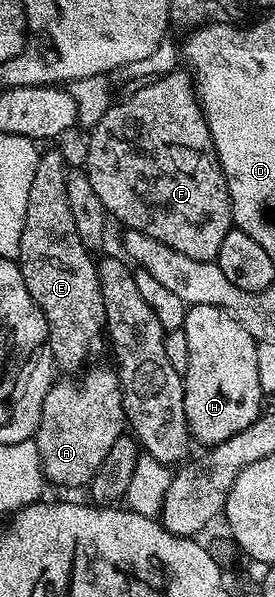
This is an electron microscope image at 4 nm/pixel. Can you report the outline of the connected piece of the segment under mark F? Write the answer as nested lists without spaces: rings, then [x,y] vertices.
[[[177,68],[168,74],[145,81],[139,88],[141,90],[134,91],[129,98],[124,98],[121,102],[119,100],[113,101],[109,110],[98,120],[96,126],[90,130],[90,133],[87,135],[89,136],[88,151],[84,154],[82,169],[87,174],[90,184],[94,187],[98,200],[102,200],[105,210],[108,211],[115,221],[117,218],[121,222],[121,227],[142,232],[146,236],[150,236],[154,240],[174,248],[174,252],[182,252],[194,260],[213,261],[218,248],[222,248],[222,240],[226,240],[226,232],[233,229],[234,226],[232,221],[232,201],[228,195],[228,185],[224,179],[224,173],[212,143],[210,128],[204,119],[204,113],[200,107],[200,99],[196,96],[193,75],[187,69]]]

